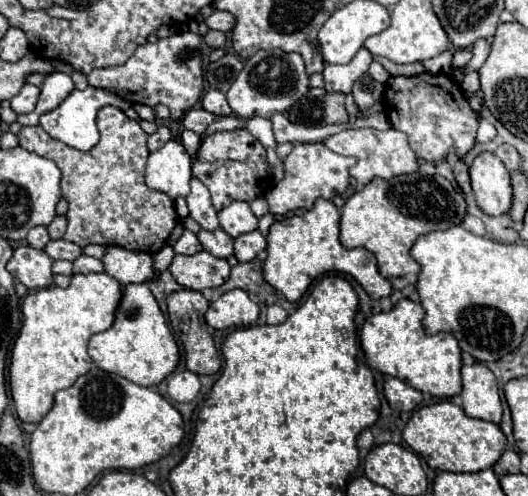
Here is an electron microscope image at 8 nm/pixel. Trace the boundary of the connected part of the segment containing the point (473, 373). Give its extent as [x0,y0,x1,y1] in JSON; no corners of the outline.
[461,365,503,421]

